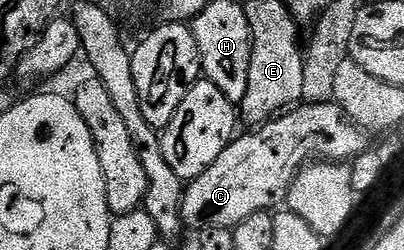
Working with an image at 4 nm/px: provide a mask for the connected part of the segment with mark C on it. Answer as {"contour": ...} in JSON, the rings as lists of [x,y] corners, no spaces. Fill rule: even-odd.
{"contour":[[[335,101],[301,102],[269,119],[267,123],[259,124],[258,129],[249,131],[252,131],[249,135],[241,134],[233,138],[232,143],[222,149],[222,153],[218,153],[218,161],[214,161],[210,169],[206,169],[185,186],[182,201],[182,221],[185,228],[193,227],[193,232],[198,233],[203,227],[237,227],[254,213],[279,208],[287,200],[296,172],[313,157],[320,156],[328,161],[351,161],[370,147],[370,143],[364,140],[365,132],[344,114],[344,110]]]}

